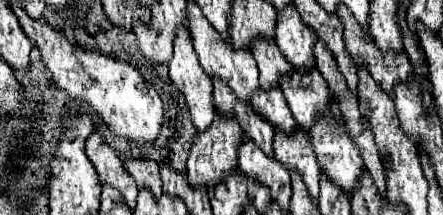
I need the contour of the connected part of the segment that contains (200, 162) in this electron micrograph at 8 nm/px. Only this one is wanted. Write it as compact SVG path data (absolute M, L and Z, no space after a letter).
M216 112L216 122L208 126L204 132L196 132L192 140L192 148L188 154L188 180L192 186L214 186L224 176L232 174L238 166L238 144L242 142L244 130L240 130L238 122L232 122L232 118L220 118L220 112Z

